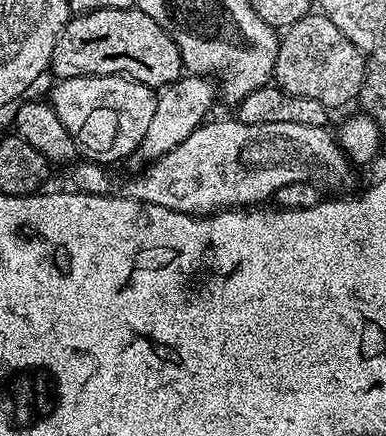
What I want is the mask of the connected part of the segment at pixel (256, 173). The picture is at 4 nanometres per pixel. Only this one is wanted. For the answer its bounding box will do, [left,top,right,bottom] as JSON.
[121,120,356,216]

